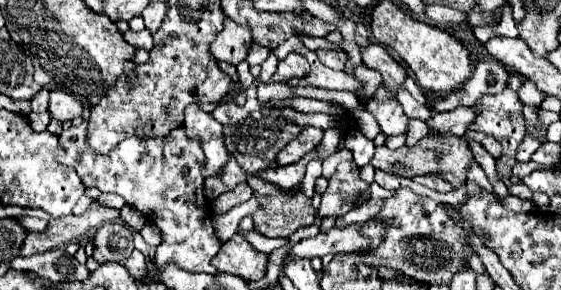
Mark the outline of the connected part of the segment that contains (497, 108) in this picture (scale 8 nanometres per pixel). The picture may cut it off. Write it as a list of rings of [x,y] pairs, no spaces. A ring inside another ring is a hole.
[[[508,88],[508,90],[504,90],[502,94],[484,96],[484,98],[480,98],[480,102],[476,102],[476,104],[472,106],[472,110],[476,112],[476,118],[474,118],[472,126],[468,126],[468,128],[470,128],[470,130],[480,130],[480,132],[484,132],[484,134],[488,134],[488,136],[494,136],[494,138],[502,144],[504,154],[502,154],[500,160],[498,160],[498,176],[500,176],[500,178],[510,178],[512,166],[516,164],[516,160],[514,160],[516,148],[518,148],[518,144],[524,140],[524,134],[526,134],[526,132],[524,132],[524,114],[522,114],[522,106],[520,106],[518,94],[516,94],[512,88]]]

